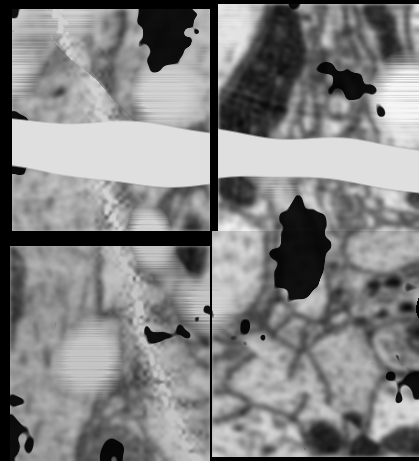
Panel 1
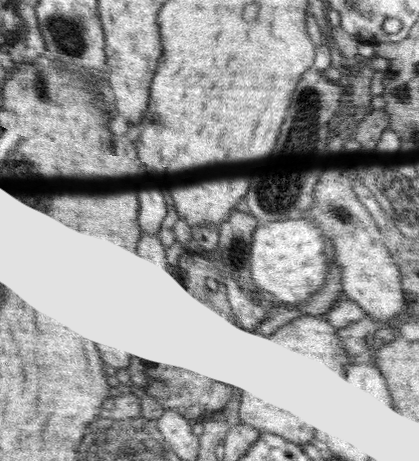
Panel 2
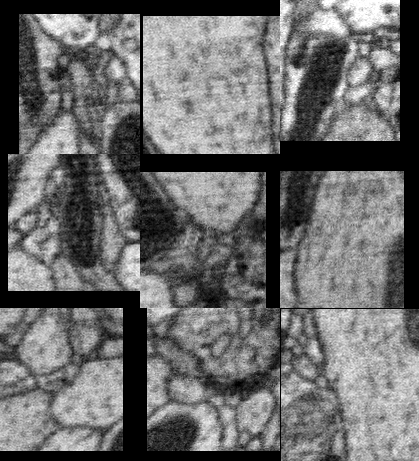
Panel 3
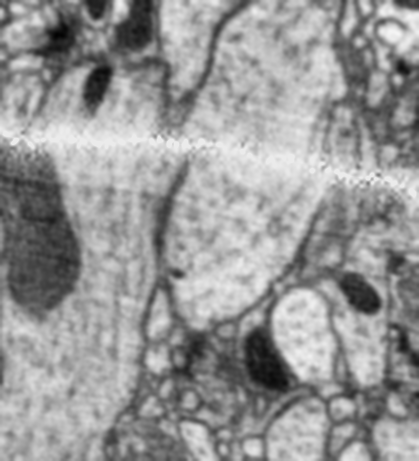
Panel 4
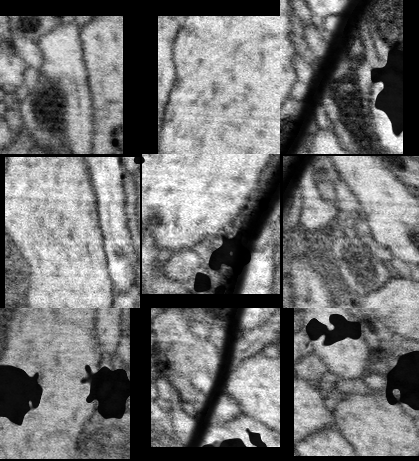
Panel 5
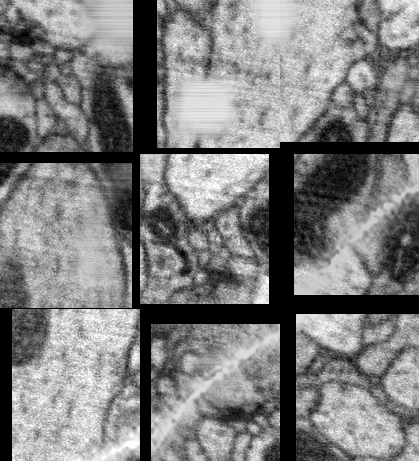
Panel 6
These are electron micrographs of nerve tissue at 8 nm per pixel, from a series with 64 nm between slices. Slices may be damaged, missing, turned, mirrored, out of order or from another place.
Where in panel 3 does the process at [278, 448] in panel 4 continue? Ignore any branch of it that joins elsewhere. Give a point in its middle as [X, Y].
[103, 390]

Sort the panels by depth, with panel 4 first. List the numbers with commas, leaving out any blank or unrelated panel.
4, 2, 1, 5, 3, 6

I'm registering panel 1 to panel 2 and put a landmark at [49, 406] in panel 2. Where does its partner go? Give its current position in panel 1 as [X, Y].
[53, 414]

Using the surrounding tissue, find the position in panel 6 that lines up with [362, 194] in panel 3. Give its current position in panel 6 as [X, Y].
[62, 193]

